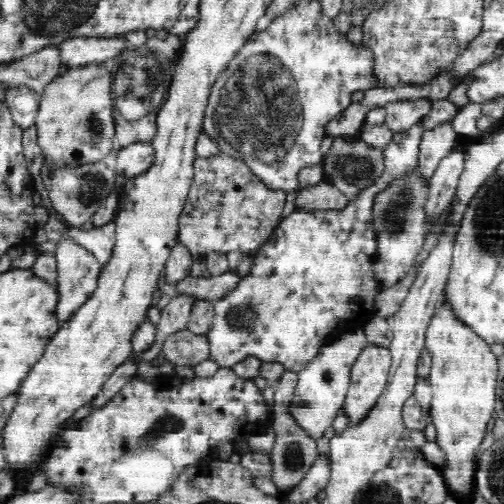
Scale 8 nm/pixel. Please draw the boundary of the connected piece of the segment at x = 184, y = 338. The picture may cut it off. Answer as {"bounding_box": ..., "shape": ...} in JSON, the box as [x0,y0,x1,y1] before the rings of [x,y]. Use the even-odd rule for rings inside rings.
{"bounding_box":[162,329,208,367],"shape":[[[190,329],[173,332],[162,342],[164,360],[180,366],[193,367],[198,362],[208,360],[208,339],[206,335],[197,335]]]}

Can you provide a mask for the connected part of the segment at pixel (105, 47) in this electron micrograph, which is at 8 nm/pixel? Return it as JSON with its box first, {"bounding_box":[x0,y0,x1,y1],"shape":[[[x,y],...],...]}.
{"bounding_box":[60,35,126,68],"shape":[[[124,35],[80,37],[60,46],[65,66],[69,68],[100,66],[126,51]]]}

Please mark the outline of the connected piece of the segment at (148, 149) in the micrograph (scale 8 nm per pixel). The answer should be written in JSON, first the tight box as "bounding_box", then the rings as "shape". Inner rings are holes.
{"bounding_box":[116,140,152,178],"shape":[[[143,140],[133,141],[132,144],[120,146],[116,154],[116,171],[120,178],[137,176],[137,173],[145,172],[152,162],[152,145]]]}

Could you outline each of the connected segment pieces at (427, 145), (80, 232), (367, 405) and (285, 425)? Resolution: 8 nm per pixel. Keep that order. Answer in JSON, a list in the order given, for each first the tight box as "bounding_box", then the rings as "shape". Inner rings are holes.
[{"bounding_box":[419,122,458,177],"shape":[[[445,122],[428,129],[421,138],[419,148],[419,165],[424,169],[426,177],[431,177],[438,167],[438,162],[444,158],[450,148],[458,140],[458,135],[452,131],[450,122]]]},{"bounding_box":[69,220,115,265],"shape":[[[115,220],[101,226],[100,228],[93,227],[90,230],[78,228],[70,228],[69,233],[80,245],[88,248],[97,259],[100,265],[108,262],[108,258],[112,255],[112,250],[115,246]]]},{"bounding_box":[342,344,391,429],"shape":[[[370,344],[351,366],[350,384],[342,410],[348,420],[346,429],[357,427],[367,419],[383,393],[391,369],[390,349]]]},{"bounding_box":[270,369,319,491],"shape":[[[286,369],[274,385],[275,404],[273,406],[273,421],[270,426],[275,430],[276,440],[272,450],[274,470],[271,479],[284,491],[289,491],[295,487],[306,476],[306,473],[314,466],[319,457],[316,439],[304,434],[304,430],[294,423],[294,419],[286,411],[288,400],[292,400],[292,390],[294,390],[296,382],[297,372]]]}]

